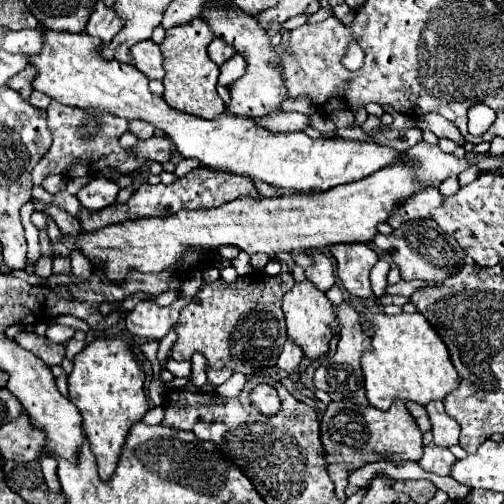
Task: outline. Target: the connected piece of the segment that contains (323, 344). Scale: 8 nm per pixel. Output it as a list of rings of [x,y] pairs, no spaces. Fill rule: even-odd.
[[[309,281],[297,283],[283,297],[283,313],[285,313],[285,323],[287,323],[287,335],[289,335],[291,341],[295,341],[303,349],[305,357],[317,359],[317,357],[327,355],[329,341],[331,341],[331,331],[327,327],[327,321],[335,319],[335,315],[333,315],[333,309],[331,309],[331,301],[325,297],[325,293],[321,293]]]

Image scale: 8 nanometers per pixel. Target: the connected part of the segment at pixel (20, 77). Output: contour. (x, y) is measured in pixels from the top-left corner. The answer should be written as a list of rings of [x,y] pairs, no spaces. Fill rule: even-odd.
[[[29,65],[27,69],[23,69],[23,71],[19,71],[15,77],[11,77],[11,79],[7,81],[7,87],[15,89],[15,91],[27,101],[29,95],[31,95],[31,91],[33,91],[33,87],[31,87],[33,77],[35,77],[35,69]]]

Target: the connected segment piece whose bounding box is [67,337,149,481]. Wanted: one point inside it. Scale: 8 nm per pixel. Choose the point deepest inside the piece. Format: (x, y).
(106, 384)

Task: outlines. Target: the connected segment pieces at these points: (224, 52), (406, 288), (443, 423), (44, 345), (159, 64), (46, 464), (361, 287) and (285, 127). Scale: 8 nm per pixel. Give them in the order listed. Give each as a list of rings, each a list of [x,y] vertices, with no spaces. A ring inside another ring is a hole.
[[[213,39],[209,43],[209,57],[217,63],[217,65],[223,65],[229,57],[235,55],[235,49],[231,49],[231,45],[227,45],[225,41],[219,41],[219,39]]]
[[[399,281],[397,285],[387,287],[387,295],[403,295],[403,297],[411,297],[417,289],[431,287],[431,285],[435,285],[435,283],[423,283],[423,281],[411,281],[411,283],[405,283],[405,281]]]
[[[431,401],[427,405],[427,413],[431,419],[431,433],[433,433],[433,443],[439,447],[453,447],[459,441],[459,425],[455,419],[451,419],[441,401]]]
[[[21,333],[17,335],[17,341],[33,351],[39,359],[45,361],[47,367],[53,365],[61,365],[61,361],[65,359],[65,343],[53,343],[47,337],[39,337],[39,335],[29,335],[29,333]]]
[[[139,41],[131,47],[131,55],[135,59],[135,67],[145,73],[149,79],[163,79],[163,53],[159,51],[159,45],[153,41]]]
[[[41,457],[39,461],[41,461],[41,469],[43,469],[43,475],[45,475],[47,487],[61,491],[59,489],[59,477],[57,477],[57,461],[53,457]]]
[[[339,243],[331,247],[331,255],[337,261],[337,277],[343,289],[359,299],[373,297],[369,271],[379,261],[377,251],[365,243]]]
[[[277,111],[273,115],[255,119],[259,125],[273,133],[289,133],[289,131],[303,131],[309,125],[309,117],[303,113],[283,113]]]

